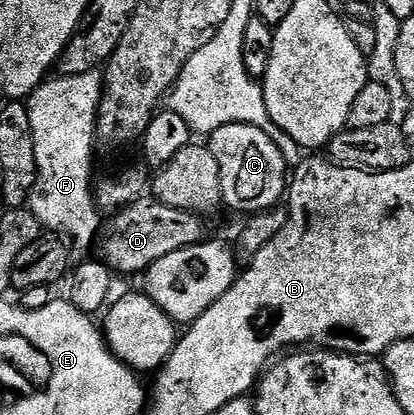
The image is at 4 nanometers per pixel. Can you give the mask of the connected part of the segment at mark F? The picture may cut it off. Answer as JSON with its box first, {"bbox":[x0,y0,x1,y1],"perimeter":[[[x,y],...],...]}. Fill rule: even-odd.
{"bbox":[27,71,103,253],"perimeter":[[[100,71],[74,76],[57,74],[46,79],[27,97],[37,163],[37,181],[27,206],[35,218],[39,218],[42,229],[61,237],[74,253],[91,247],[93,239],[95,244],[103,228],[93,176],[93,144],[97,140],[97,111],[101,105],[102,87]]]}

